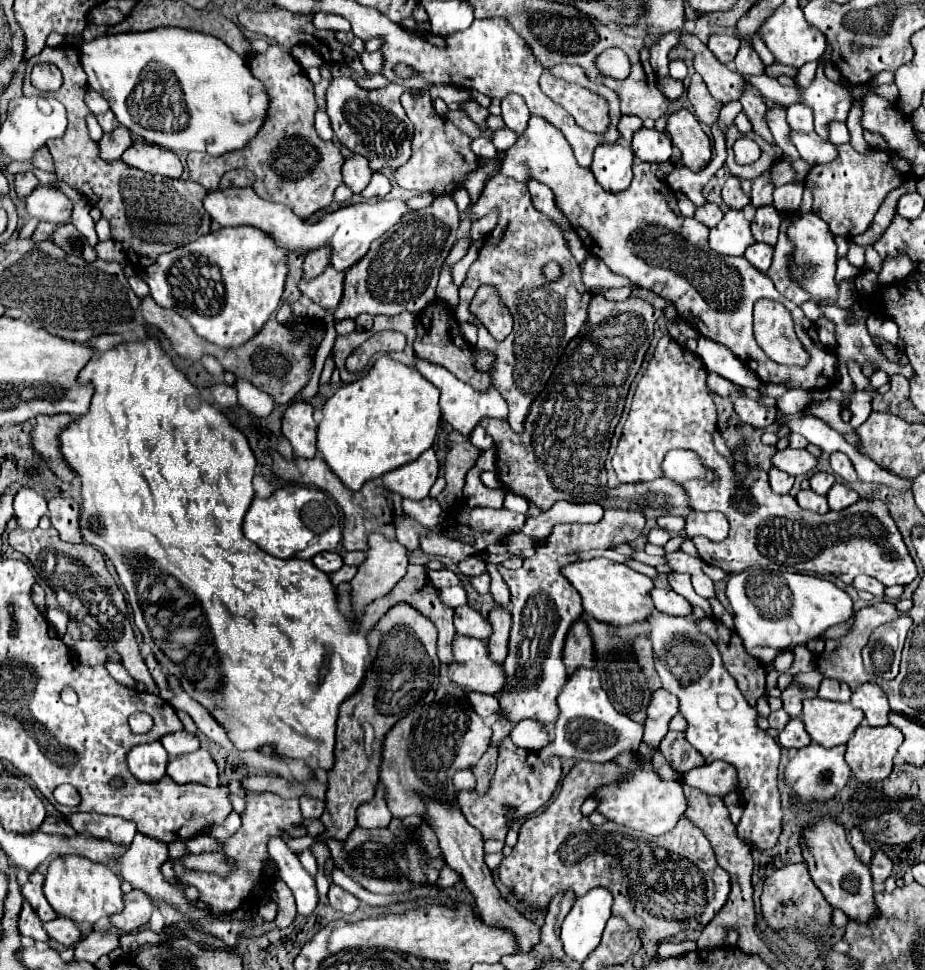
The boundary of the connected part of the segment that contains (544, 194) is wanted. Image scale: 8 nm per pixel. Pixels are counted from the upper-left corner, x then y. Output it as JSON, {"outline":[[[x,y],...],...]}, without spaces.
{"outline":[[[529,179],[529,181],[527,181],[527,187],[529,187],[529,193],[533,195],[535,207],[537,207],[539,211],[543,209],[545,215],[553,217],[553,221],[557,223],[557,227],[561,227],[561,229],[571,227],[569,221],[565,219],[565,215],[561,215],[561,209],[557,207],[557,203],[553,201],[553,193],[551,193],[551,189],[547,189],[547,185],[541,185],[539,181]]]}

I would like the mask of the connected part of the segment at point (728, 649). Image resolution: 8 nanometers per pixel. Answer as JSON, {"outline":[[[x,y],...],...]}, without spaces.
{"outline":[[[703,619],[699,621],[699,627],[703,633],[707,633],[719,647],[723,655],[725,669],[731,673],[731,677],[737,681],[743,697],[751,707],[755,707],[757,699],[765,693],[765,667],[757,659],[751,659],[747,651],[743,651],[743,641],[739,641],[739,635],[731,629],[727,629],[717,619]]]}

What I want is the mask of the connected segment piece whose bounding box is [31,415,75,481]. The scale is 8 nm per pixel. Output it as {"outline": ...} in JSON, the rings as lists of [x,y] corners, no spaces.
{"outline":[[[39,415],[37,425],[31,431],[33,439],[33,449],[43,455],[51,471],[61,479],[61,481],[73,481],[75,473],[71,473],[71,467],[67,467],[67,461],[61,455],[59,449],[59,433],[73,423],[75,417],[71,415]]]}

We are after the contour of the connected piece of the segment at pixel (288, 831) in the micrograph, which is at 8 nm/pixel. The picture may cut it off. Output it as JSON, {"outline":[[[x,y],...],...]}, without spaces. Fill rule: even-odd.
{"outline":[[[251,793],[247,795],[247,807],[241,813],[241,827],[227,839],[221,841],[221,853],[227,855],[233,871],[227,877],[219,877],[217,873],[201,873],[201,871],[185,871],[179,877],[181,885],[193,885],[199,891],[199,901],[207,905],[207,909],[215,915],[229,915],[243,905],[255,903],[253,897],[255,885],[265,881],[265,867],[269,867],[271,857],[267,853],[267,841],[271,837],[303,837],[307,835],[303,815],[299,809],[299,799],[283,799],[275,793]]]}

